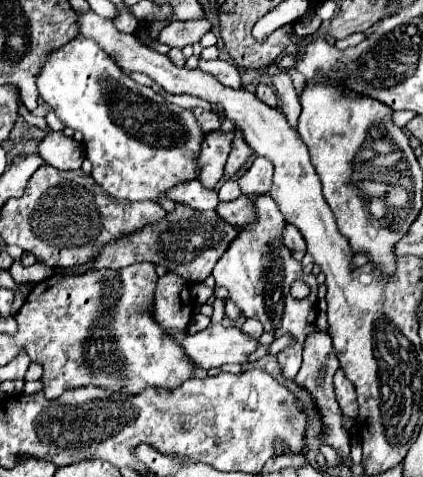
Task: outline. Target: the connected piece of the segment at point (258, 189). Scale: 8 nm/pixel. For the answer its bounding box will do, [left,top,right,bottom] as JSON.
[239,156,273,196]

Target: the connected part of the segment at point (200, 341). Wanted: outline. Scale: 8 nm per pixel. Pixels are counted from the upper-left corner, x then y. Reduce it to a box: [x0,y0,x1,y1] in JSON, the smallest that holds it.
[181,322,259,370]

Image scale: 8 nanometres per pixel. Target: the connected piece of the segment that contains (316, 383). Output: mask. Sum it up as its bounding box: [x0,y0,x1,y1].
[295,330,349,456]

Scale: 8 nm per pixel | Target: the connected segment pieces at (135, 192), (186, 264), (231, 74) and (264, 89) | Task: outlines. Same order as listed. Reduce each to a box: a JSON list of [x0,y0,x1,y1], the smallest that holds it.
[[35,36,203,200],[95,204,237,282],[199,58,242,88],[255,84,277,108]]

